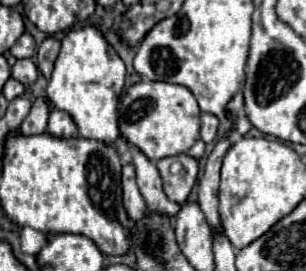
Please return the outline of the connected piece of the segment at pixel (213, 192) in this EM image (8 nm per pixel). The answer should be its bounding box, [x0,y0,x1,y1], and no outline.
[198,138,230,234]

